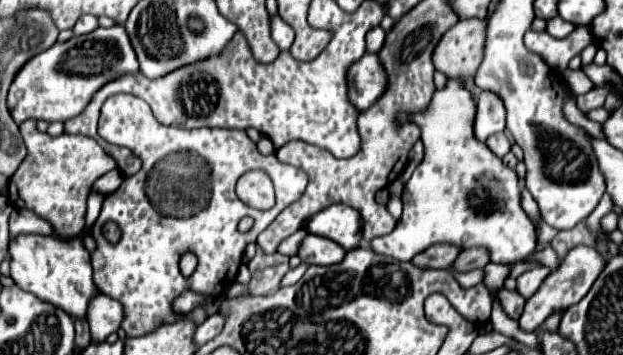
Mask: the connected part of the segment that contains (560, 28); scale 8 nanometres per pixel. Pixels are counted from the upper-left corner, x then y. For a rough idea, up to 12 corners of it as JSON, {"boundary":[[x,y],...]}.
{"boundary":[[561,17],[547,21],[547,33],[555,39],[565,39],[575,25]]}

